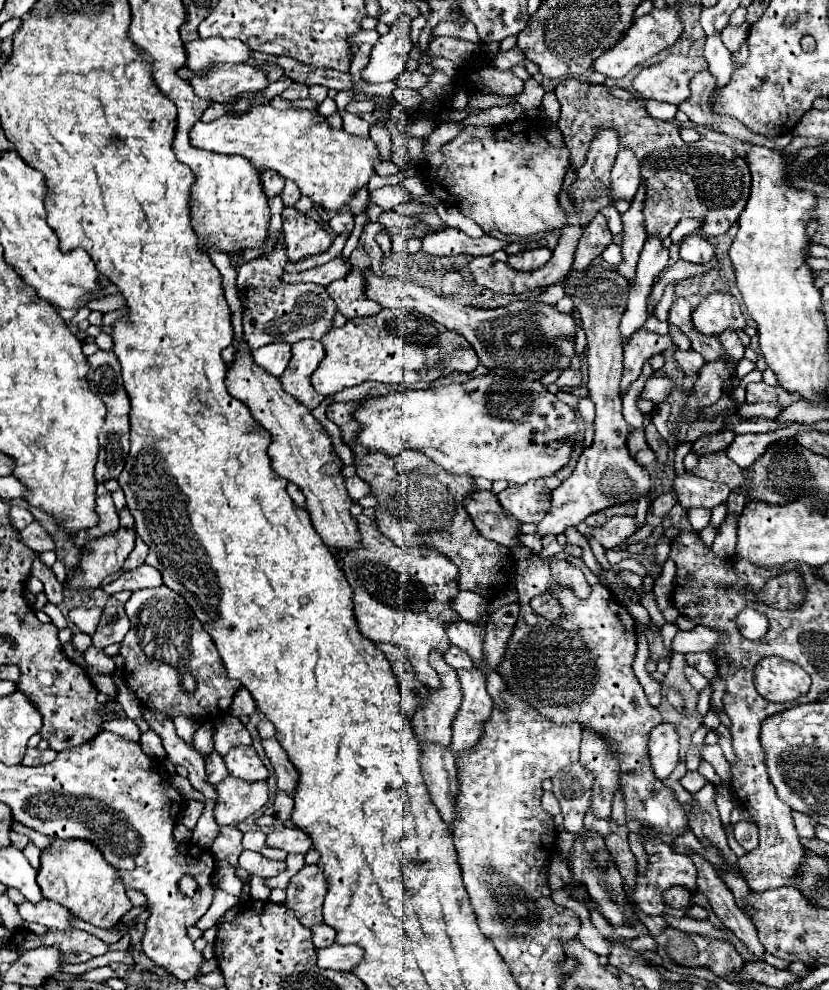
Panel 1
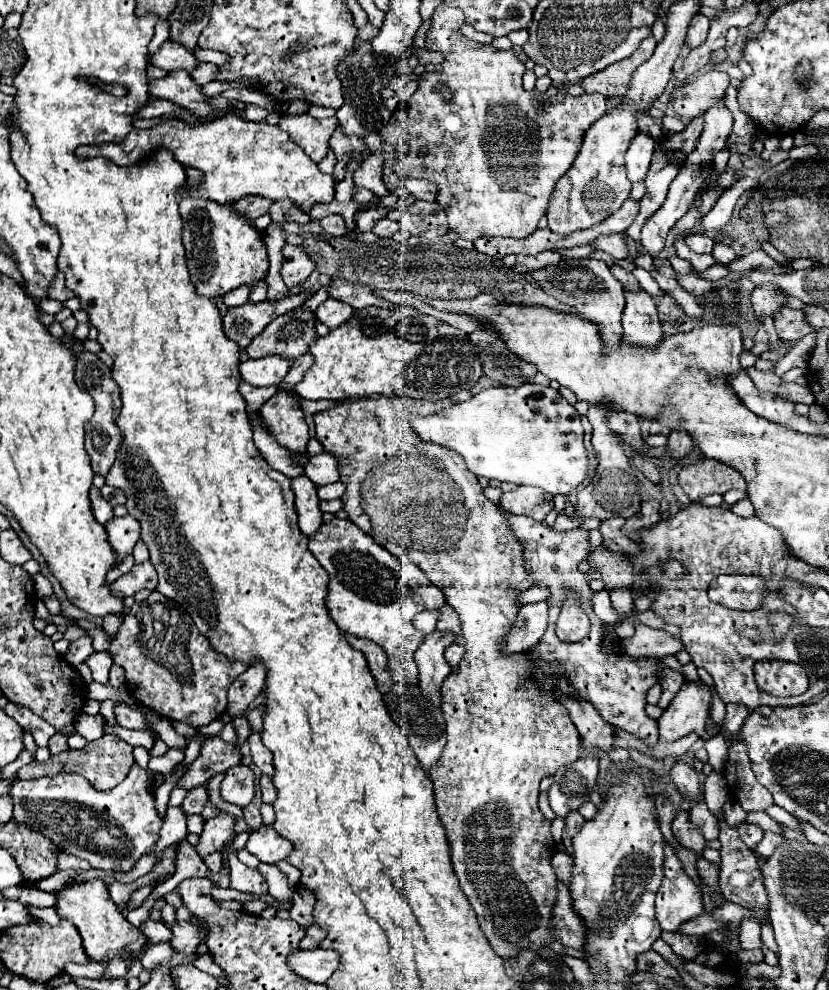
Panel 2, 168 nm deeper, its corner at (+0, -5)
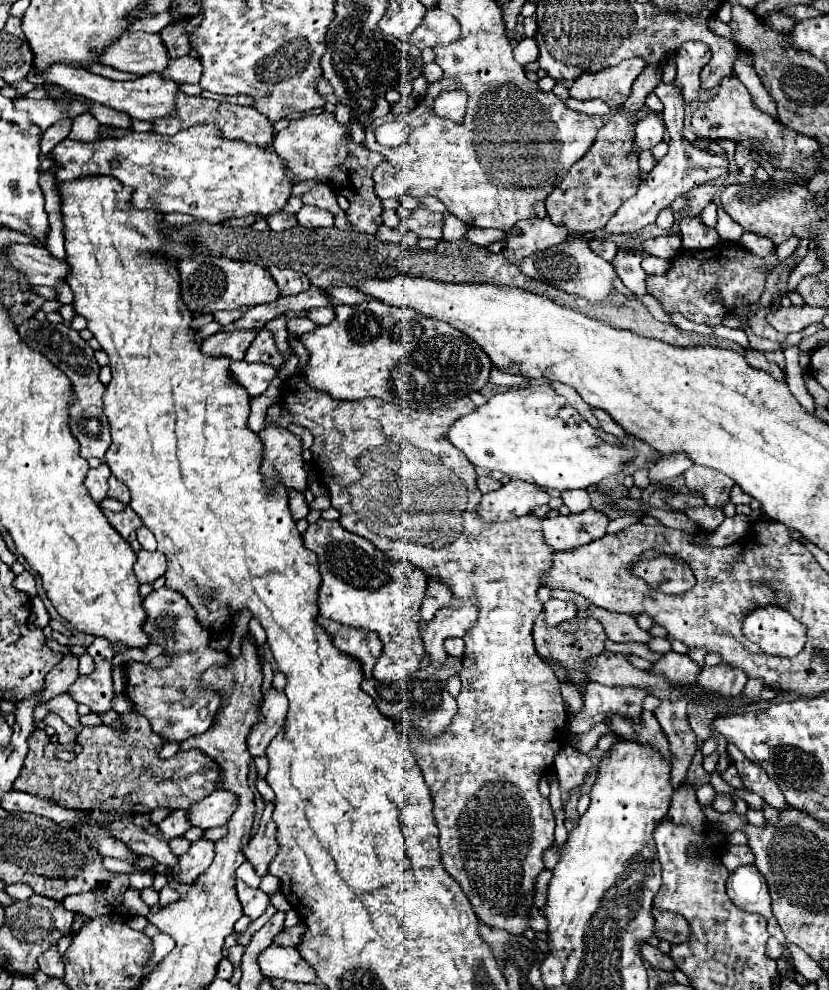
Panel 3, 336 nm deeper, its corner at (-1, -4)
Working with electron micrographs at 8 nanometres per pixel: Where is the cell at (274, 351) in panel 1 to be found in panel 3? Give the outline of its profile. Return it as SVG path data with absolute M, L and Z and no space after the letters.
M233 361L229 365L229 373L237 385L247 389L249 397L257 397L269 387L277 369L273 369L271 365L251 365L247 361Z

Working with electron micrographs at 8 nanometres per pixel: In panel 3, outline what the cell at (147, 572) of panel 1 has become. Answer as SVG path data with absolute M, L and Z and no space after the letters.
M137 551L137 563L135 563L135 575L141 583L153 583L165 573L165 555L159 551Z

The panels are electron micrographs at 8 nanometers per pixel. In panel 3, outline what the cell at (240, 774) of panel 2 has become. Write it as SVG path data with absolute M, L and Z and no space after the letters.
M215 789L205 799L197 801L187 809L187 819L191 827L199 829L211 829L221 827L229 817L233 815L233 809L237 809L237 801L233 801L233 793L221 793L221 789Z

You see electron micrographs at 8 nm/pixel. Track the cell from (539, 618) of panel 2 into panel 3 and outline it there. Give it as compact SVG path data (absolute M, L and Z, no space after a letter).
M551 599L545 603L545 621L547 625L555 627L563 621L569 621L577 615L577 605L573 601L559 601L559 599Z

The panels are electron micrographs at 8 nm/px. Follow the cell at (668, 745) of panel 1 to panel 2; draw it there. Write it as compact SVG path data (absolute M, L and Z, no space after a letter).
M684 682L670 706L658 718L660 742L676 742L688 732L704 732L710 702L712 696L706 684L696 686L692 682Z

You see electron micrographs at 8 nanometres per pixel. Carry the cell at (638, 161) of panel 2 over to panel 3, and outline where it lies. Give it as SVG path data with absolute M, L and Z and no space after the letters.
M647 113L643 119L637 121L635 127L637 133L637 145L639 149L651 149L665 137L665 123L661 113Z

